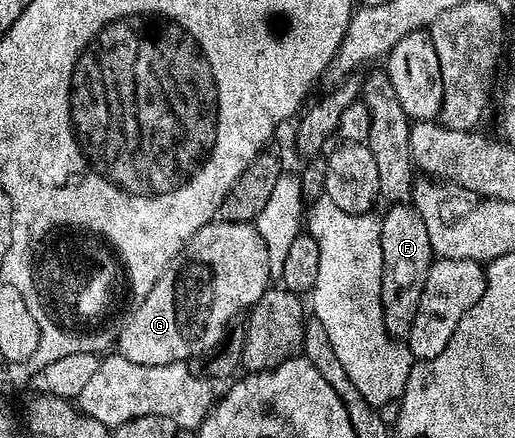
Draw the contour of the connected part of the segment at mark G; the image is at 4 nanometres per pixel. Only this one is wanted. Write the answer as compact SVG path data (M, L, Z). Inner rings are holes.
M213 221L208 223L199 233L188 242L187 247L184 248L182 254L173 262L172 266L167 267L158 277L158 281L154 285L154 289L150 289L150 293L145 299L137 305L134 310L127 316L126 322L119 328L120 331L120 347L118 347L118 354L126 357L126 361L132 361L137 365L142 366L158 366L170 365L174 362L183 363L191 361L195 355L200 355L203 351L205 353L211 352L213 349L221 346L222 340L229 329L230 324L237 317L235 315L243 316L245 312L255 305L262 297L262 293L267 291L270 286L270 272L268 270L268 254L266 253L266 245L262 241L262 237L256 232L255 226L252 223L225 223L223 221Z

